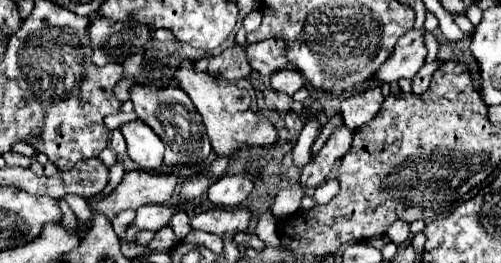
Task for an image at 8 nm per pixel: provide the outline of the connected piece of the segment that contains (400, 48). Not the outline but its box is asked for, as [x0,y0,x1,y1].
[376,28,426,84]

